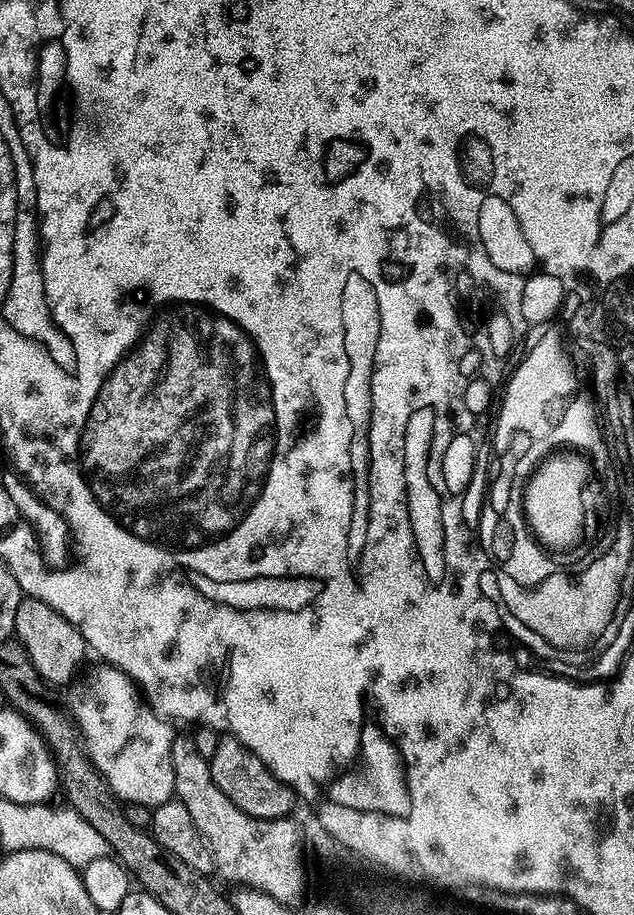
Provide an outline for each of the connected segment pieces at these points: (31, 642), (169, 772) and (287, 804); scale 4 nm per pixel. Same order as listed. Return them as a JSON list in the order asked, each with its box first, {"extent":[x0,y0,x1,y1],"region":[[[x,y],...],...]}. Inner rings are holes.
[{"extent":[14,598,90,686],"region":[[[31,598],[21,599],[18,614],[14,614],[15,639],[30,654],[30,662],[34,662],[34,670],[40,679],[49,686],[68,684],[80,672],[84,664],[84,655],[90,649],[82,634],[62,614],[58,614],[46,602]]]},{"extent":[74,666,176,808],"region":[[[111,666],[101,669],[100,688],[92,692],[96,700],[84,700],[74,708],[76,726],[85,745],[90,746],[92,764],[108,781],[112,793],[129,804],[156,808],[176,794],[174,762],[170,762],[173,725],[148,707],[127,674]]]},{"extent":[208,735,298,820],"region":[[[221,735],[218,747],[214,749],[214,758],[208,761],[212,781],[248,816],[263,820],[282,820],[291,813],[298,799],[292,787],[284,784],[276,775],[264,765],[262,758],[258,758],[238,738]]]}]

